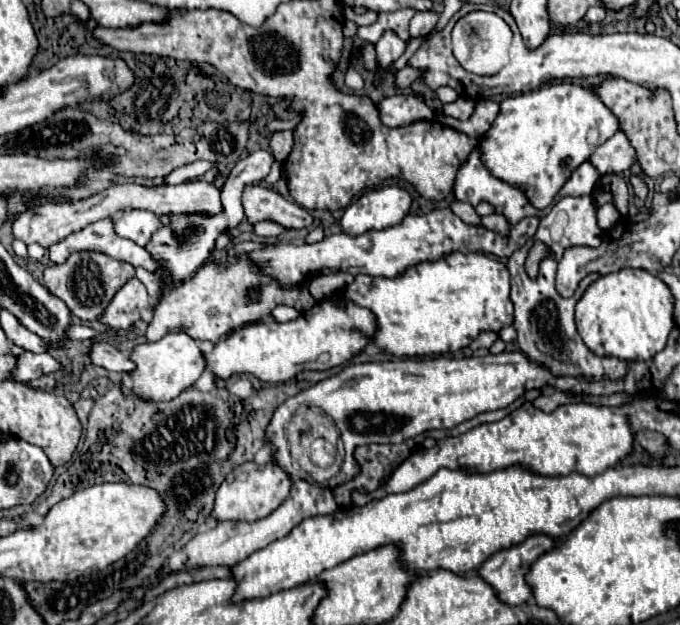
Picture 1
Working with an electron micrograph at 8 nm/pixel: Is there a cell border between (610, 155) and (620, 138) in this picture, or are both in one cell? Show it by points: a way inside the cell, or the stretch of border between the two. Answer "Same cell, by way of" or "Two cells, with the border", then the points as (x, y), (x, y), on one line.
Same cell, by way of (609, 153)

